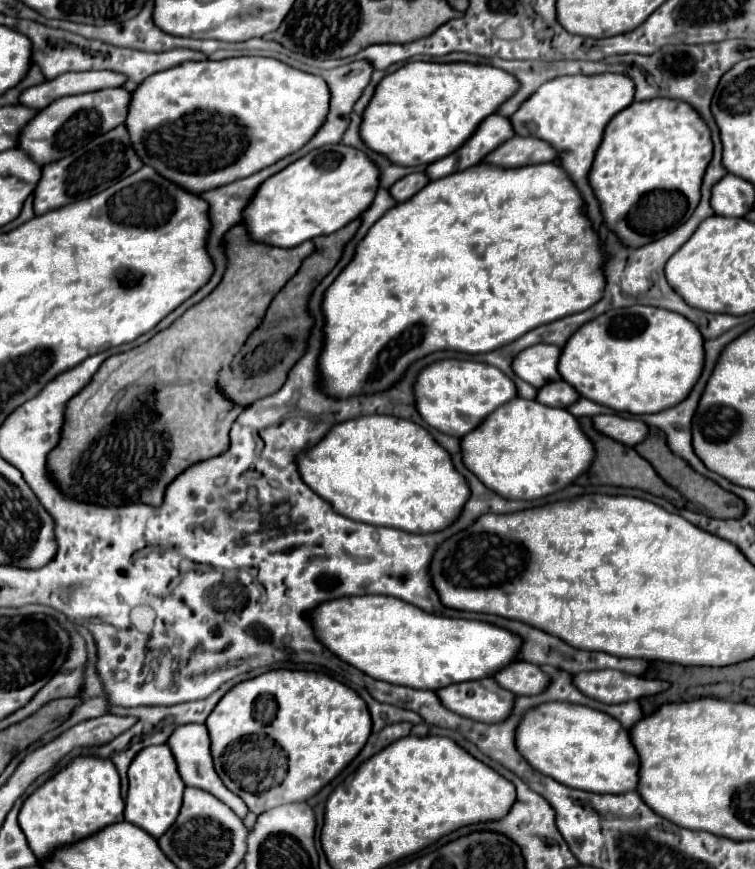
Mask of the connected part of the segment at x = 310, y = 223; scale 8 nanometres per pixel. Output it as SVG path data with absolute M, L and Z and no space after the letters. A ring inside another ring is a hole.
M332 144L308 152L306 156L288 164L278 174L264 180L262 186L258 186L258 194L254 194L254 202L250 202L250 206L242 210L242 222L250 226L250 234L254 234L258 242L270 242L270 246L290 248L316 236L332 234L342 226L346 226L350 220L358 218L360 212L364 212L372 204L376 190L378 190L378 168L368 160L368 156L354 148Z

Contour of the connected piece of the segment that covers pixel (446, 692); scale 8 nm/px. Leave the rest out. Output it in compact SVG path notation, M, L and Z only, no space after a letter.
M494 678L454 684L436 694L448 710L478 722L502 722L502 718L510 714L510 706L514 706L516 698L510 690L502 690Z

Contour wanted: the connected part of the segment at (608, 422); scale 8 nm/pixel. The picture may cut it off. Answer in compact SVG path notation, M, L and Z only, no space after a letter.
M604 414L604 416L594 416L594 426L598 432L610 436L616 442L622 442L630 448L638 446L638 442L642 442L642 438L646 438L648 426L640 420L632 420L632 418L622 418L616 414Z

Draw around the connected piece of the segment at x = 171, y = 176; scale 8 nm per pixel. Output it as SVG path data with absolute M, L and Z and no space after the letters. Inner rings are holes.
M252 56L228 58L228 60L218 60L218 62L216 60L202 60L202 62L186 62L182 66L176 66L176 68L170 68L170 70L162 70L162 74L152 74L150 78L146 78L130 96L128 116L126 116L124 124L126 124L126 130L130 130L130 144L134 146L134 152L138 154L138 158L142 158L142 162L146 166L152 166L154 170L158 170L158 174L162 174L162 178L168 178L176 186L182 186L186 192L202 194L206 190L212 190L212 188L230 184L234 180L246 178L250 174L274 164L276 160L300 150L314 136L314 130L318 130L322 126L322 122L324 122L326 114L328 114L328 102L330 102L330 92L328 92L326 82L320 76L306 74L306 72L300 72L296 68L290 68L280 60L274 60L274 58L252 58Z

